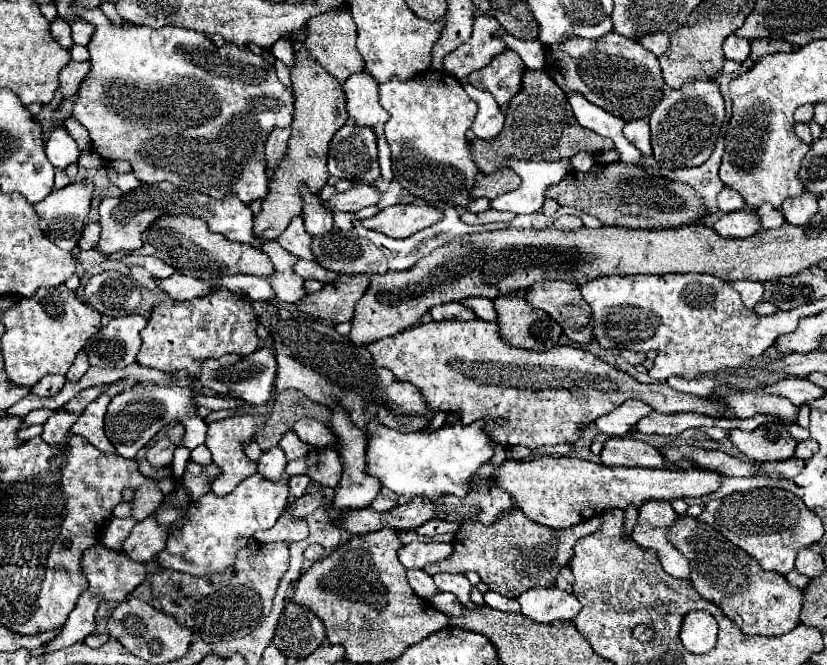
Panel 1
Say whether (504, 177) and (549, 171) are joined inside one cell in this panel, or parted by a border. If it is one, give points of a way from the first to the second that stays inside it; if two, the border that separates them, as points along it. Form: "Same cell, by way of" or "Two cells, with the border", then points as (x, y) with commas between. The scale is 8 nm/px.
Two cells, with the border (491, 200), (498, 198), (501, 194), (518, 190), (522, 184), (522, 178), (514, 170), (506, 167)

